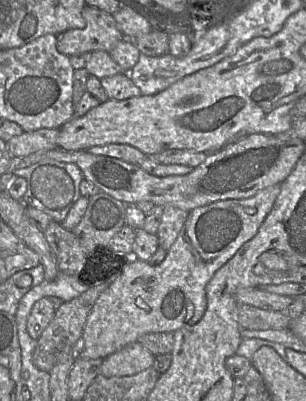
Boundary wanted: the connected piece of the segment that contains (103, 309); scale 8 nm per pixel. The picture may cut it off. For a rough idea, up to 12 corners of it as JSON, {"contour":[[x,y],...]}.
{"contour":[[281,184],[189,212],[162,263],[130,258],[78,357],[200,321],[206,285]]}

